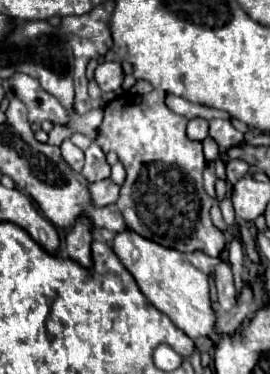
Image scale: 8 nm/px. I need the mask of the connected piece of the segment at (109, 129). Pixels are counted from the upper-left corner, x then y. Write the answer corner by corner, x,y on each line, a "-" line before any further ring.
154,90
152,98
138,102
130,98
128,104
124,98
120,104
108,104
94,144
104,152
112,150
126,170
126,182
120,188
116,206
130,230
184,254
196,250
214,258
222,254
222,232
212,224
208,214
214,200
202,186
206,166
202,144
186,136
186,118
174,114
164,104
164,94

